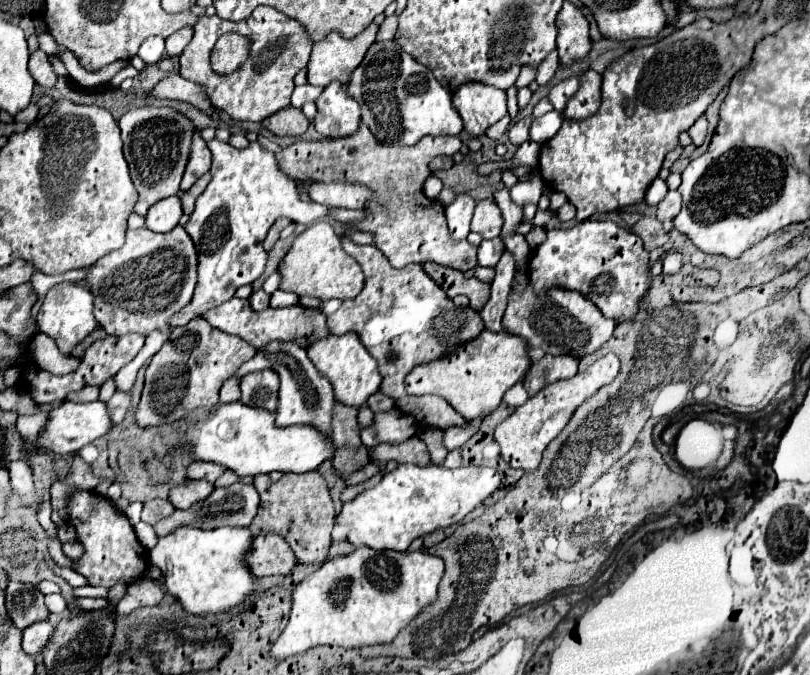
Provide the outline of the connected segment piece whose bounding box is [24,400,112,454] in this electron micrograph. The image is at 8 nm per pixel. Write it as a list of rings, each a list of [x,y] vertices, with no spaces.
[[[94,400],[94,402],[86,402],[86,404],[76,404],[76,402],[64,402],[60,408],[50,412],[50,422],[48,428],[40,434],[40,438],[36,442],[26,442],[24,446],[28,450],[32,450],[32,446],[40,446],[40,448],[48,448],[56,454],[68,454],[68,452],[78,452],[82,446],[106,436],[112,428],[112,420],[110,420],[110,410],[106,402]]]

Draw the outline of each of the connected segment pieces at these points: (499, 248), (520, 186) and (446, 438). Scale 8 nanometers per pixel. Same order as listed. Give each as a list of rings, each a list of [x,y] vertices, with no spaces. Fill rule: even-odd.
[[[492,238],[492,240],[482,240],[478,246],[478,266],[488,266],[494,268],[498,264],[498,260],[504,254],[504,244],[500,238]]]
[[[539,172],[528,181],[518,182],[510,191],[510,197],[513,202],[524,205],[526,203],[538,203],[541,195],[544,182]]]
[[[452,428],[452,430],[446,430],[444,436],[442,436],[442,442],[448,450],[454,450],[454,448],[460,448],[468,438],[472,436],[472,432],[468,430],[460,430],[460,428]]]

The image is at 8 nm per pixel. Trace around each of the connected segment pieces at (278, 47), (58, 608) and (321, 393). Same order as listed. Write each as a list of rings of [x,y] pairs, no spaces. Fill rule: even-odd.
[[[258,6],[244,22],[222,22],[218,16],[200,16],[192,42],[180,54],[180,76],[204,86],[214,108],[224,110],[232,120],[262,122],[274,112],[290,106],[294,76],[310,60],[312,40],[308,30],[290,16],[270,6]],[[224,32],[238,32],[252,40],[250,56],[240,70],[220,76],[210,68],[210,52]]]
[[[46,594],[46,606],[50,612],[64,612],[66,600],[62,594]]]
[[[268,344],[268,348],[260,350],[252,360],[240,366],[240,370],[228,379],[219,392],[220,403],[232,403],[240,400],[240,380],[254,370],[272,368],[276,374],[280,374],[280,390],[278,390],[278,406],[276,406],[276,426],[298,426],[308,424],[314,426],[318,432],[322,432],[326,438],[332,436],[332,420],[334,420],[334,388],[326,376],[322,376],[312,360],[308,358],[306,350],[302,350],[298,344]]]

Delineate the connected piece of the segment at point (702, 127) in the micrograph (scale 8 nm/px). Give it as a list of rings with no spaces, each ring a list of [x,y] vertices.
[[[700,116],[700,118],[694,122],[694,126],[688,130],[688,134],[690,134],[690,138],[692,138],[692,142],[694,142],[696,146],[700,146],[700,144],[704,142],[704,138],[706,138],[706,128],[708,128],[708,122],[706,122],[704,116]]]

